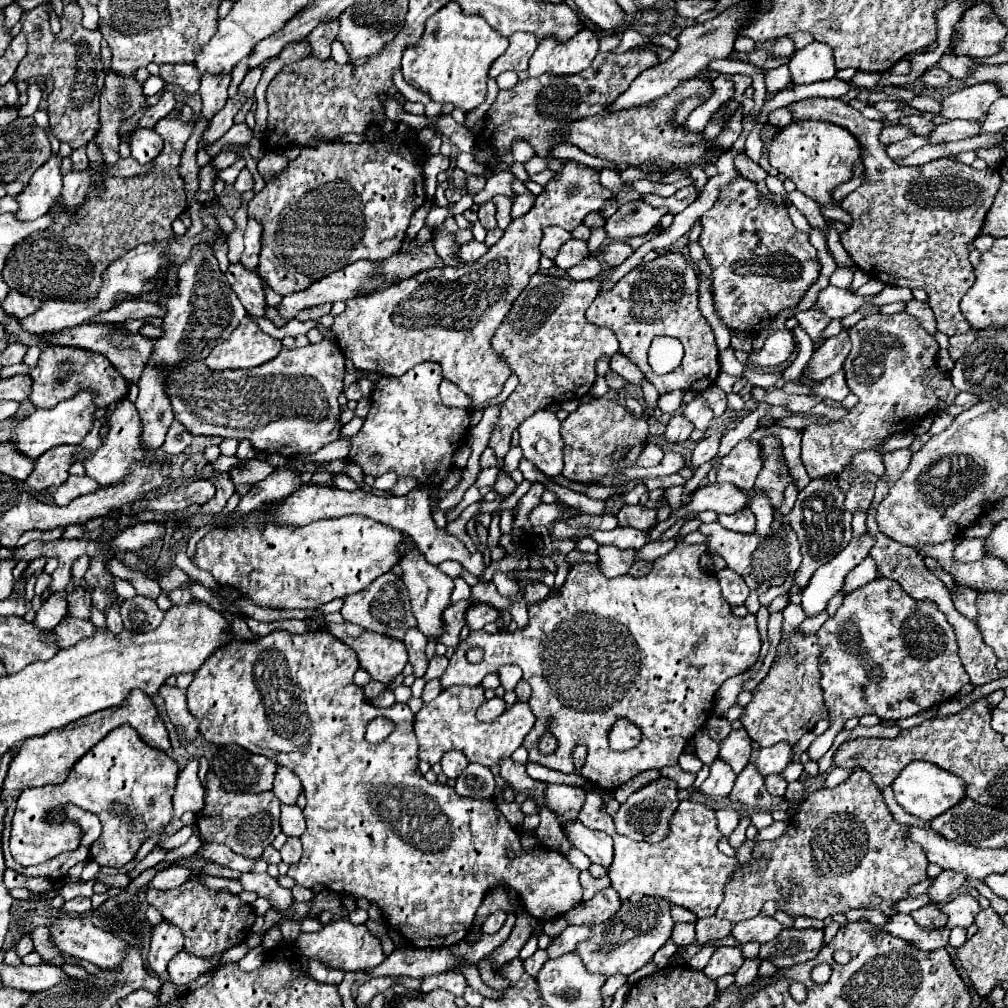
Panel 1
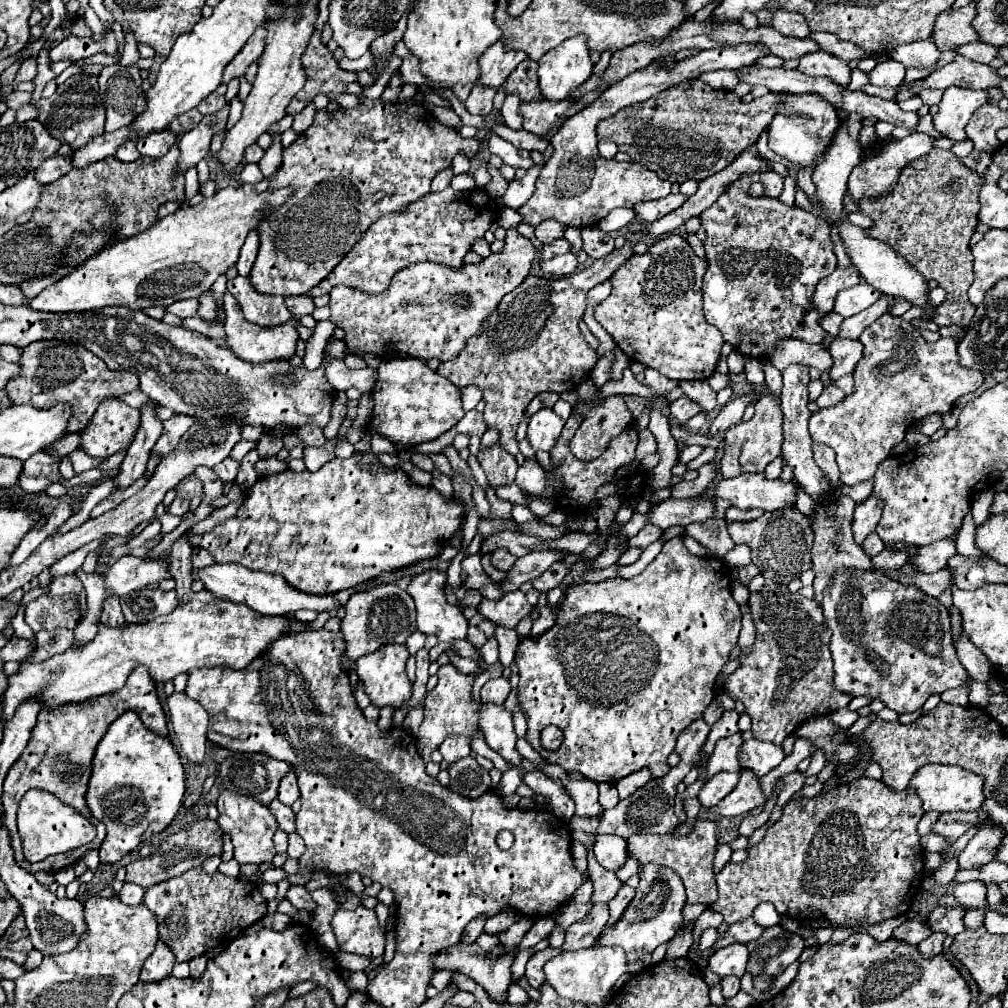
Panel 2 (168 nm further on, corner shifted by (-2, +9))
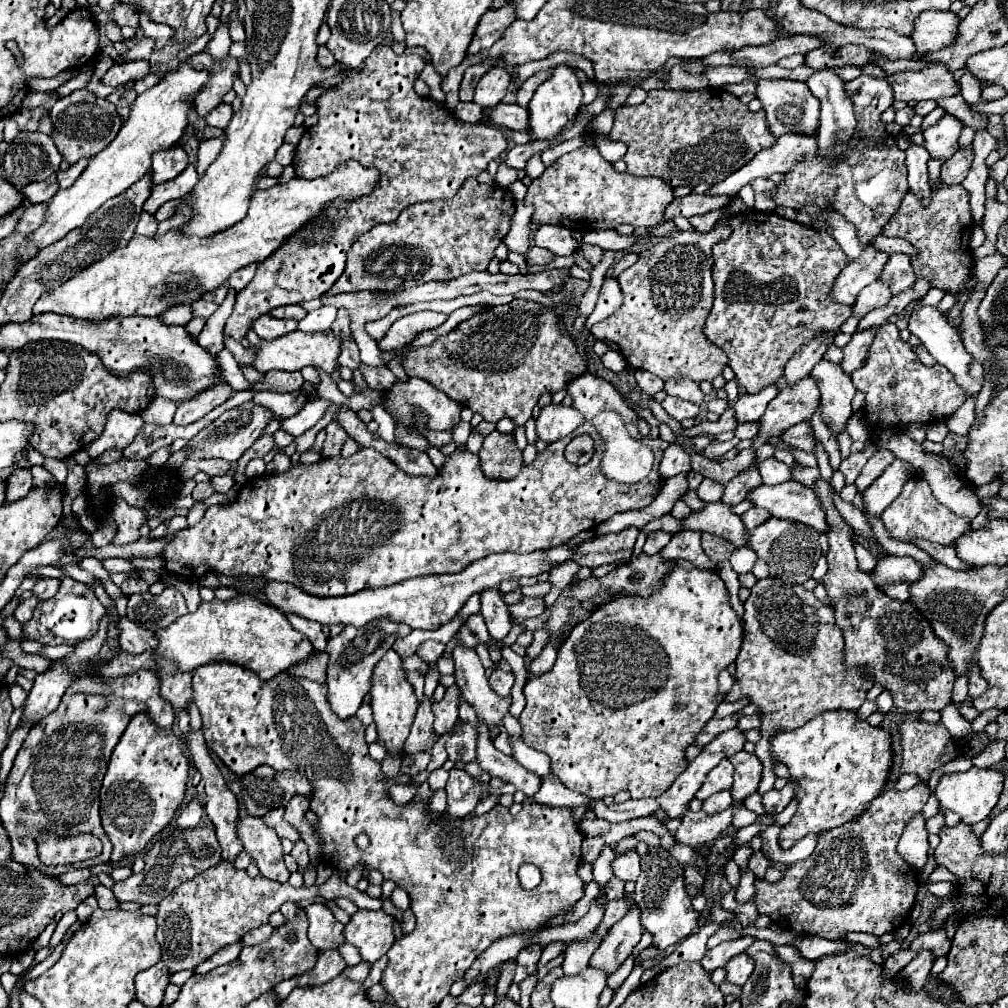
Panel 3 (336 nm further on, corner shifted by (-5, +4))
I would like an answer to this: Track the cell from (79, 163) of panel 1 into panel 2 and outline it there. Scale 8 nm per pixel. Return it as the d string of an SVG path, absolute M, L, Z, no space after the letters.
M52 156L52 158L48 158L38 170L36 170L36 180L42 184L42 186L48 186L48 184L52 184L54 180L58 180L58 178L62 178L66 172L70 172L72 170L72 162L70 162L70 158L64 158L64 156Z

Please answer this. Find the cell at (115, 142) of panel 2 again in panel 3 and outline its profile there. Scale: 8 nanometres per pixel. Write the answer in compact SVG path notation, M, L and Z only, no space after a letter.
M81 159L81 161L77 161L75 165L71 165L67 171L59 171L59 173L57 173L59 187L61 187L61 189L71 187L71 185L75 183L75 179L77 179L77 177L83 173L83 169L87 167L87 163L89 163L89 159Z

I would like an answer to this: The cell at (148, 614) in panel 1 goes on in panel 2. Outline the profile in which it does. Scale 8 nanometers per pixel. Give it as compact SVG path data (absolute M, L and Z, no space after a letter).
M142 588L142 590L134 590L126 596L122 596L120 604L122 604L124 618L128 622L144 624L162 614L170 614L178 606L178 598L176 598L174 590L162 592L160 588L156 588L156 590Z

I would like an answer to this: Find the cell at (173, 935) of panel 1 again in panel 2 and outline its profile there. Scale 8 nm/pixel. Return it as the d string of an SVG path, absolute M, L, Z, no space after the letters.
M160 940L156 944L156 950L148 956L148 960L144 962L144 968L140 972L140 982L160 982L164 978L170 976L172 968L174 968L174 954L170 948L166 948L166 944Z

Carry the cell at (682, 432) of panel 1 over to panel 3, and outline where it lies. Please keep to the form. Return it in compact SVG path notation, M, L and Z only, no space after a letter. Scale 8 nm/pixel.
M665 397L665 401L661 403L663 405L663 409L673 417L673 419L677 419L677 421L683 421L683 419L695 419L699 413L701 413L701 409L699 409L699 405L695 405L695 403L689 403L689 401L681 401L681 399L677 399L677 397Z

